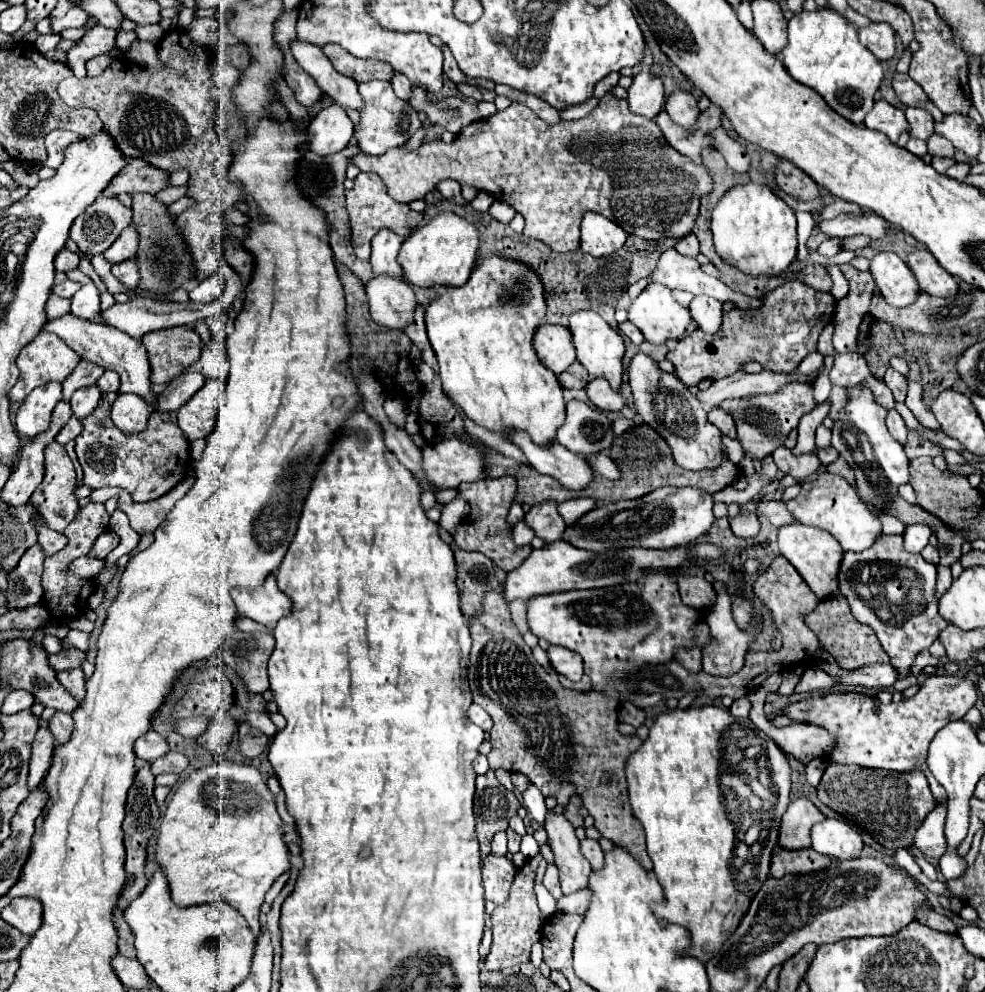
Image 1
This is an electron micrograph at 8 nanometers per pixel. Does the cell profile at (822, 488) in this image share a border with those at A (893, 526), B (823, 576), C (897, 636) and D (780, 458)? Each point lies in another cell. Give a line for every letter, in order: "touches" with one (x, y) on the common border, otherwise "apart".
A: touches (880, 524)
B: touches (825, 531)
C: touches (864, 549)
D: touches (809, 478)

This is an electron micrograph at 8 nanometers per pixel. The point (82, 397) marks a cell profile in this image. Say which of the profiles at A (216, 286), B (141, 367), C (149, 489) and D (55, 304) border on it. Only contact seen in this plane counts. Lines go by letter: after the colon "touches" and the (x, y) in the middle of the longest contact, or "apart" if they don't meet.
A: apart
B: apart
C: touches (92, 411)
D: apart

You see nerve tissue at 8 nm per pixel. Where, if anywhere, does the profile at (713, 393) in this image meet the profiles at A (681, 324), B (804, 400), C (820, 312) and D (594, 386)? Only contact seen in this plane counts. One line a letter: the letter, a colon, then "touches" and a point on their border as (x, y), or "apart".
A: apart
B: touches (762, 393)
C: touches (777, 370)
D: apart

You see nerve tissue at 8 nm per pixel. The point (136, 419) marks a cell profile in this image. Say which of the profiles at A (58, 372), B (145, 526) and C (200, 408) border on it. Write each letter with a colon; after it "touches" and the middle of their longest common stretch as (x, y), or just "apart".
A: apart
B: apart
C: apart

